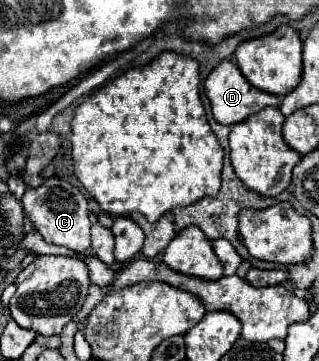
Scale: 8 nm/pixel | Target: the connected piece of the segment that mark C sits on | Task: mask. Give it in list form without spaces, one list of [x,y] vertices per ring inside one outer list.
[[[50,177],[44,185],[36,189],[26,189],[24,193],[24,213],[34,223],[34,229],[44,237],[46,243],[64,245],[72,251],[84,253],[90,247],[90,219],[88,219],[88,201],[84,193],[72,187],[64,179]]]

